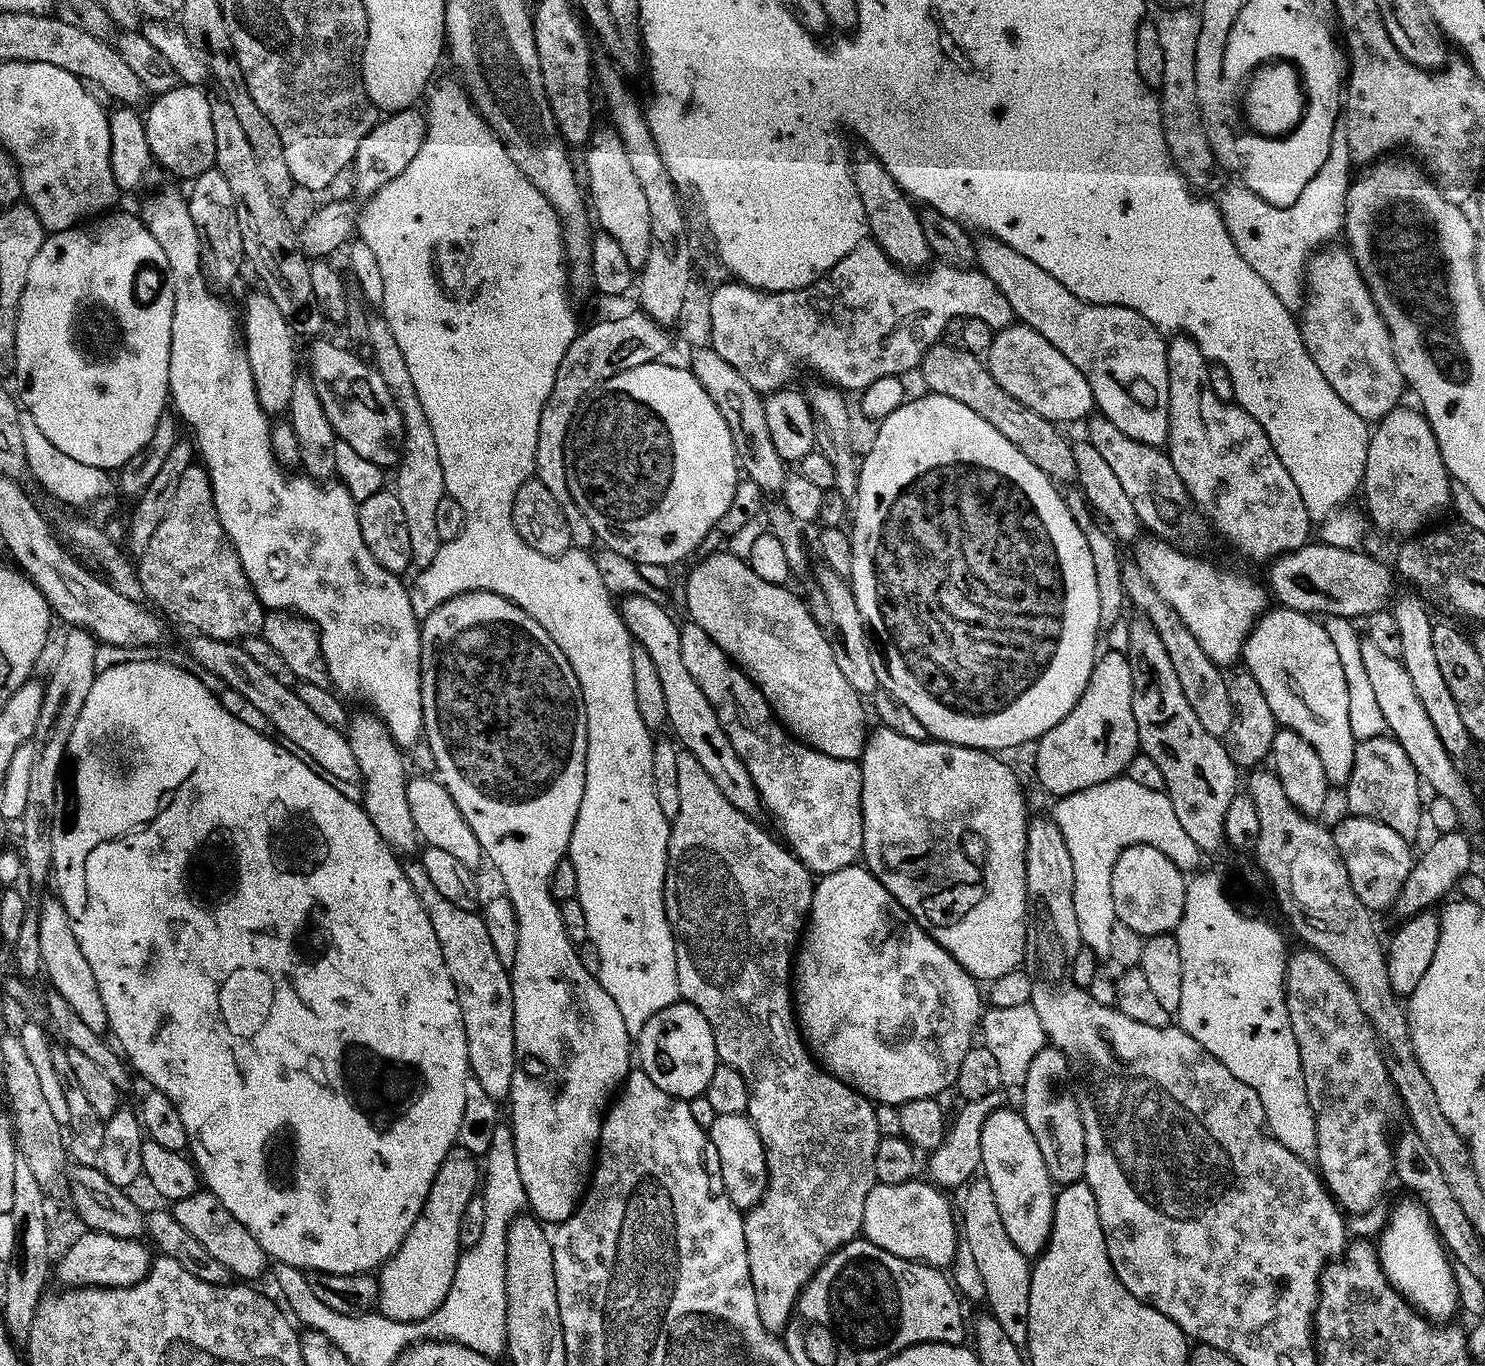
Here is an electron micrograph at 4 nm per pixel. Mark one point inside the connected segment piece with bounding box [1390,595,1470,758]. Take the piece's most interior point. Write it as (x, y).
(1414, 626)

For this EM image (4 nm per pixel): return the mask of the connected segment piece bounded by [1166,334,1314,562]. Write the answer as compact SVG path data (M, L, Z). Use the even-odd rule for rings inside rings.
M1176 334L1167 341L1168 345L1168 442L1166 451L1170 462L1174 462L1174 470L1178 470L1178 478L1182 478L1182 482L1186 486L1188 495L1192 497L1192 503L1197 509L1202 510L1203 515L1210 521L1211 527L1216 528L1245 556L1248 560L1264 560L1263 562L1271 562L1277 556L1283 556L1286 552L1296 552L1309 543L1310 536L1308 531L1313 531L1313 521L1308 518L1308 511L1302 502L1302 494L1298 494L1298 486L1294 486L1294 478L1290 478L1290 474L1286 474L1286 466L1282 466L1282 462L1278 458L1278 454L1274 454L1274 446L1270 446L1270 438L1266 438L1266 430L1262 430L1262 426L1258 426L1258 422L1250 414L1246 414L1246 410L1235 402L1228 403L1220 401L1218 395L1211 390L1208 381L1209 361L1204 359L1202 350L1198 350L1196 341L1190 336Z

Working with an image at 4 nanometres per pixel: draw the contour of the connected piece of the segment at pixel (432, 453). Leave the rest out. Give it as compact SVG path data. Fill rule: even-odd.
M383 313L369 318L366 324L368 342L372 350L372 364L382 375L383 382L389 386L390 392L398 405L399 413L402 414L404 440L403 450L400 455L400 463L397 464L396 485L394 491L396 497L405 511L406 528L409 531L411 560L417 569L425 568L433 564L435 555L441 546L438 538L438 528L435 517L438 512L438 504L445 493L445 475L442 474L442 464L439 461L438 446L435 445L433 428L422 407L421 399L414 388L414 382L407 369L406 358L390 331L389 322Z

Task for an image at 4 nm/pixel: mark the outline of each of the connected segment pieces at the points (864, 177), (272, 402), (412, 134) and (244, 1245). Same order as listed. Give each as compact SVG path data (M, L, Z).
M871 150L863 151L851 157L852 177L858 194L862 198L864 213L868 219L867 231L871 239L875 240L897 268L901 270L923 269L929 263L927 260L932 260L934 255L922 232L917 205L896 185L894 178L890 178L890 174L882 166L878 157Z
M257 290L244 304L242 316L242 344L248 356L248 365L253 372L254 386L258 402L268 414L284 414L289 411L289 404L294 394L294 382L298 375L296 369L296 344L292 327L286 322L282 310L274 306L267 292Z
M401 110L385 115L379 124L362 138L362 146L358 146L354 161L354 173L356 172L356 188L364 195L364 198L371 198L382 186L386 186L410 162L414 162L414 154L422 150L424 139L428 133L428 121L423 115L420 116L416 110Z
M201 1190L190 1198L175 1201L170 1210L184 1229L190 1230L190 1234L194 1234L194 1238L198 1238L198 1242L202 1242L202 1246L206 1246L206 1250L210 1250L210 1254L214 1254L214 1258L218 1258L218 1262L222 1262L233 1277L244 1282L256 1282L252 1280L263 1274L264 1267L266 1272L270 1264L269 1256L262 1250L254 1234L250 1234L250 1230L246 1230L246 1226L242 1226L242 1222L238 1222L238 1218L234 1218L234 1214L230 1214L230 1210L226 1210L226 1206L222 1206L212 1192Z

